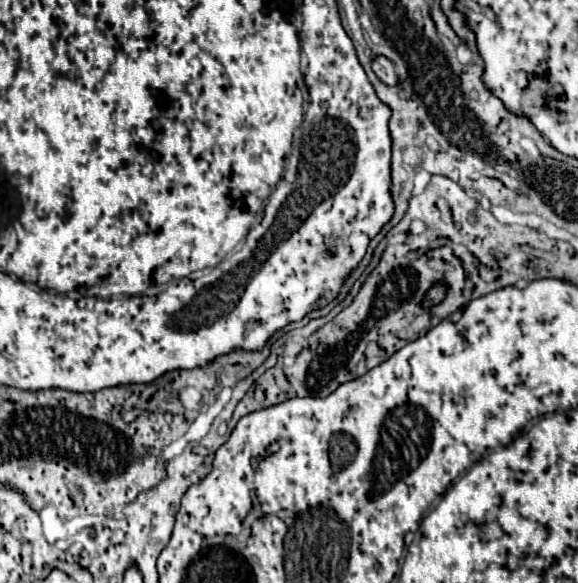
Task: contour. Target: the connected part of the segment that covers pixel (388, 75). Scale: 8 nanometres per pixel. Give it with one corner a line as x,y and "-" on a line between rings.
377,57
377,59
373,61
373,71
375,71
375,75
377,75
385,85
397,85
397,83
399,83
399,79
397,79
397,75
395,75
393,63
391,63
389,59
385,59
385,57

